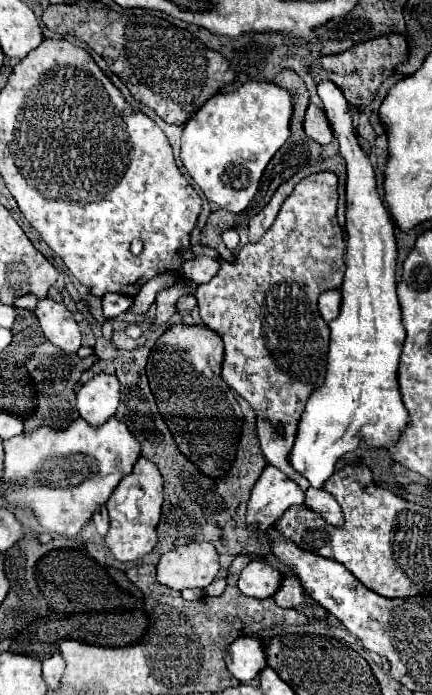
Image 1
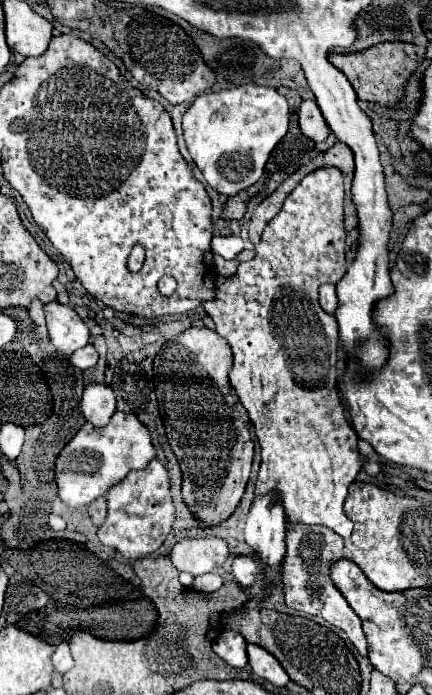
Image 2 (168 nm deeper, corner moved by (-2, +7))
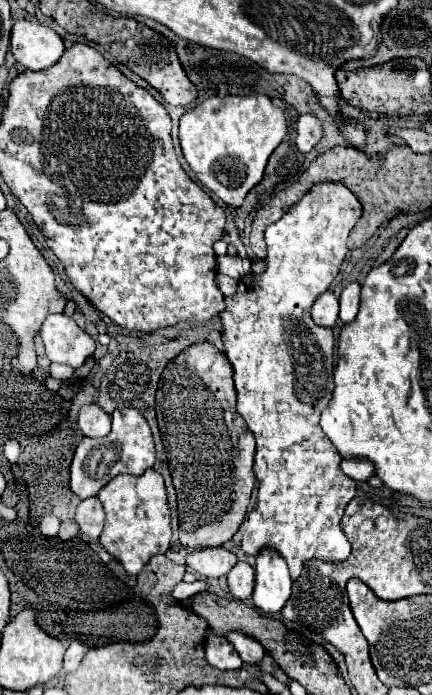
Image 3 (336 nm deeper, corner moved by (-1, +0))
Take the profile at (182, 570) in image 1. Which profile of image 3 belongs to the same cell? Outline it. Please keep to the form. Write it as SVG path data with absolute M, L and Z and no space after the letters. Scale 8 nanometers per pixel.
M222 546L194 550L186 556L186 566L192 568L200 578L206 578L206 580L214 580L214 578L228 574L236 562L238 558Z

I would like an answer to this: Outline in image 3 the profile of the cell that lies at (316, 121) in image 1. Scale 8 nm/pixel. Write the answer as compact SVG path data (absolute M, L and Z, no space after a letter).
M302 114L298 118L298 136L296 136L296 146L300 148L300 152L310 152L318 146L318 142L322 140L324 136L324 130L322 130L322 122L312 116L312 114Z

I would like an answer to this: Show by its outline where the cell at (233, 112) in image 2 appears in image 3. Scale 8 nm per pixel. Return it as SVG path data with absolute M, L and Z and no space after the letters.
M264 94L250 96L210 96L180 118L180 146L196 178L228 206L240 206L244 196L262 180L270 154L286 136L286 116Z

